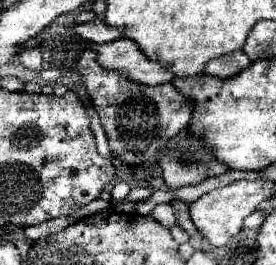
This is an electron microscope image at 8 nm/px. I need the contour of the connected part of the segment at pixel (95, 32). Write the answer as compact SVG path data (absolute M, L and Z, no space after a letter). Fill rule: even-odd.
M102 20L76 24L74 26L74 34L78 38L82 38L82 40L90 40L90 42L96 42L96 44L104 44L104 42L112 42L116 38L122 38L122 30L106 28Z

